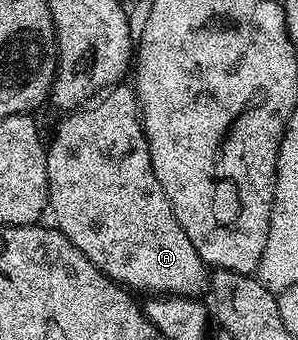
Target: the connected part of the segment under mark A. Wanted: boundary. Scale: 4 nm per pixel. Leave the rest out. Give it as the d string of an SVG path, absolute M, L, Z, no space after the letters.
M113 85L107 90L103 92L99 97L93 98L91 102L87 105L78 106L75 109L69 110L67 112L68 115L65 117L64 120L61 121L60 124L56 127L56 132L52 135L52 143L51 139L50 142L47 144L46 147L46 154L48 157L48 205L47 210L50 212L52 211L52 215L56 220L54 220L54 226L56 230L61 231L61 233L69 239L72 244L75 245L77 249L90 260L94 266L96 266L102 274L106 276L107 279L112 279L116 283L119 283L121 287L125 289L131 289L133 292L136 291L148 291L144 293L155 293L158 295L186 295L189 297L196 297L199 296L201 293L200 290L207 288L210 283L210 271L209 268L204 264L202 261L202 257L198 253L198 249L194 249L194 245L190 245L190 237L186 237L186 229L182 229L182 225L178 225L178 217L174 217L174 209L170 205L170 201L166 197L166 193L162 193L162 185L158 185L158 177L154 177L154 169L150 165L150 149L148 148L148 142L146 141L146 137L144 136L144 124L140 117L140 104L136 101L136 93L135 90L131 86L124 87L125 85Z

